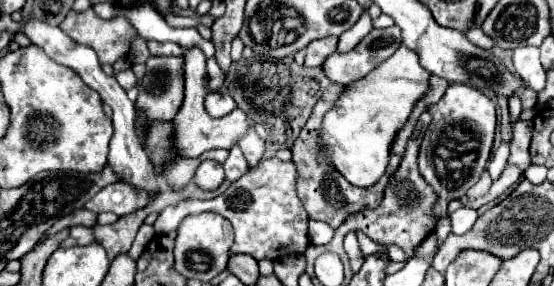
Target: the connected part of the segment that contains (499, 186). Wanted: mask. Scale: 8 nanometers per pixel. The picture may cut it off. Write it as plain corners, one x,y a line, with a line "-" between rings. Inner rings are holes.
507,165
507,167
500,175
500,179
498,181
494,181
494,185
492,185
492,189
488,191
488,195
486,197
482,197
482,199
478,199
478,201
474,201
474,203
468,203
468,201
464,201
464,205
466,207
472,207
472,209
478,209
480,205
484,205
484,203
488,203
488,201
492,201
494,197
498,197
498,195
502,195
510,185
514,185
514,183
518,183
518,179
520,179
520,169
515,165

